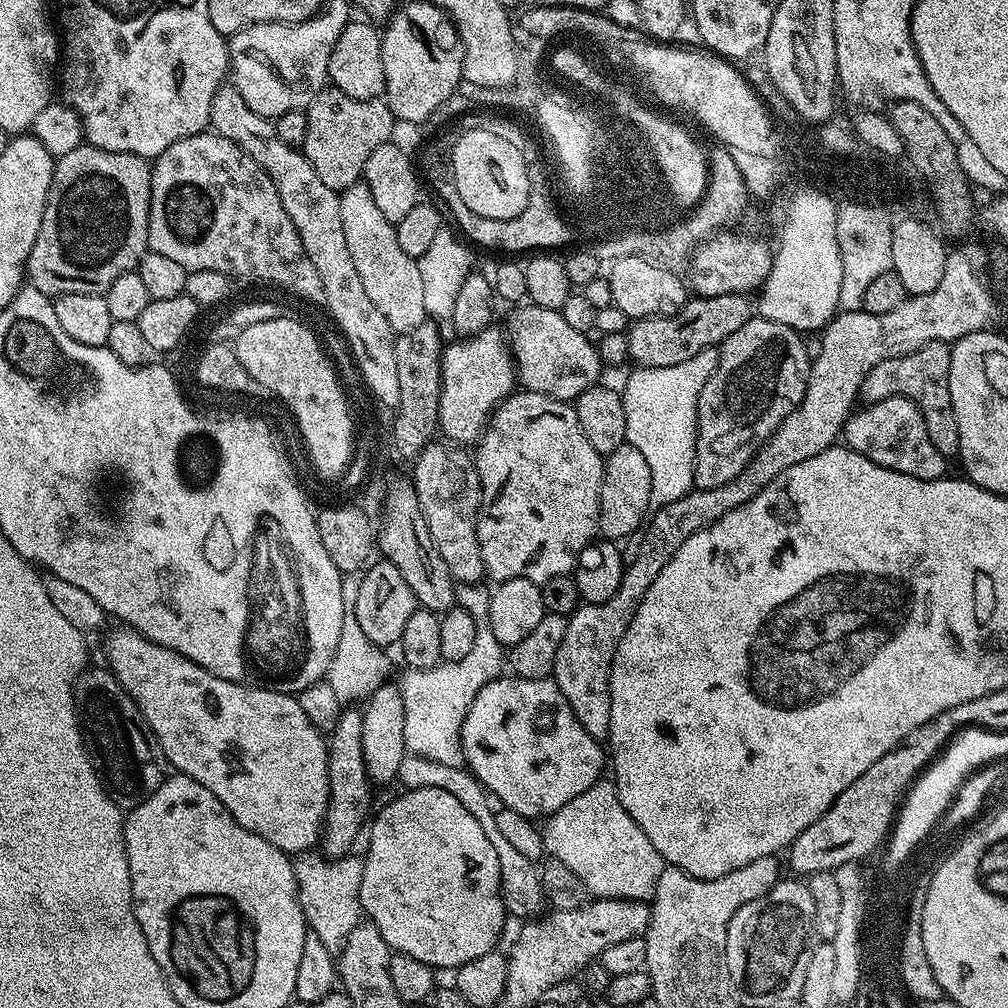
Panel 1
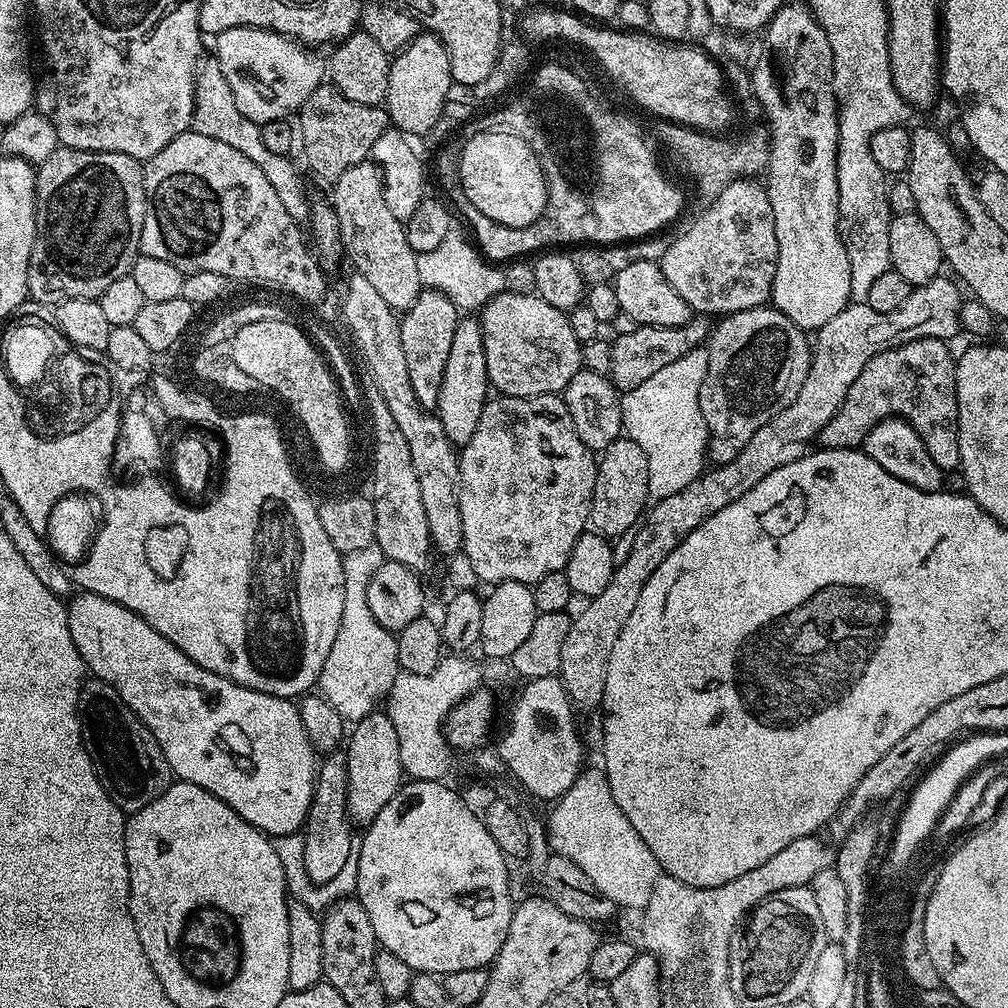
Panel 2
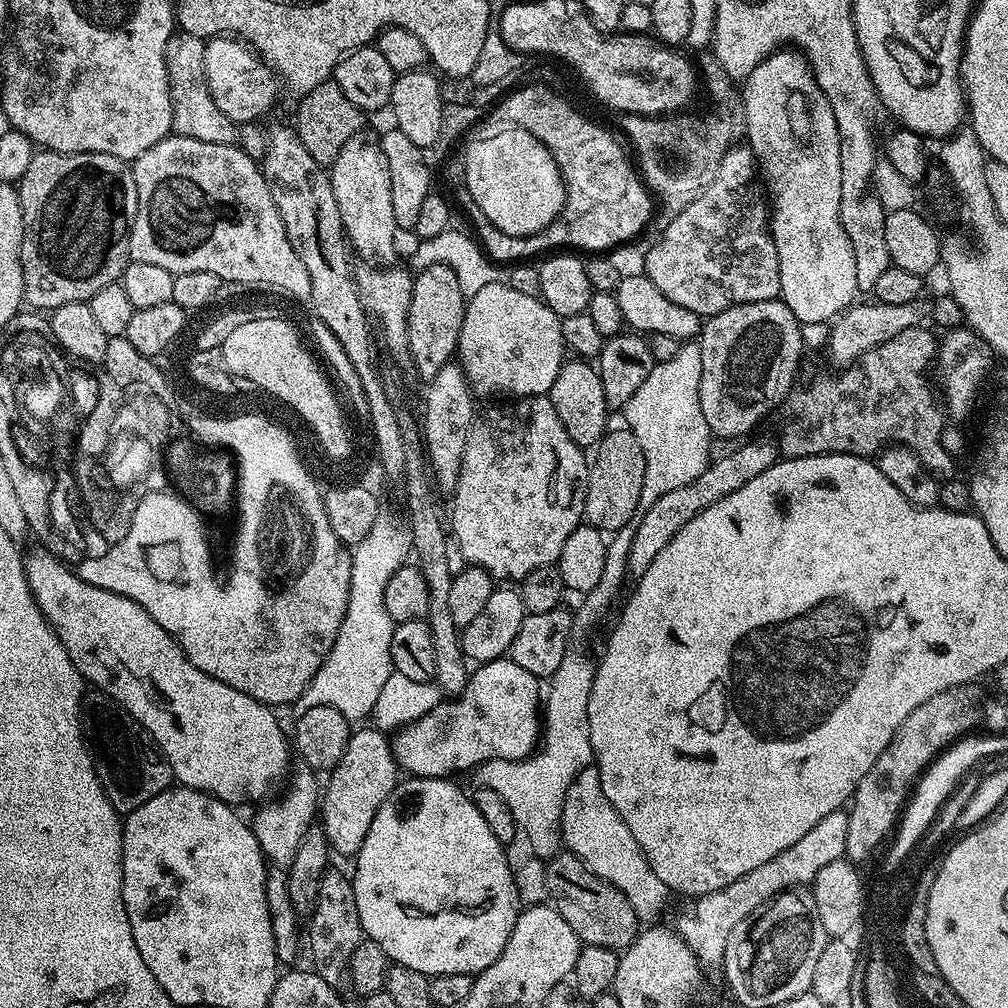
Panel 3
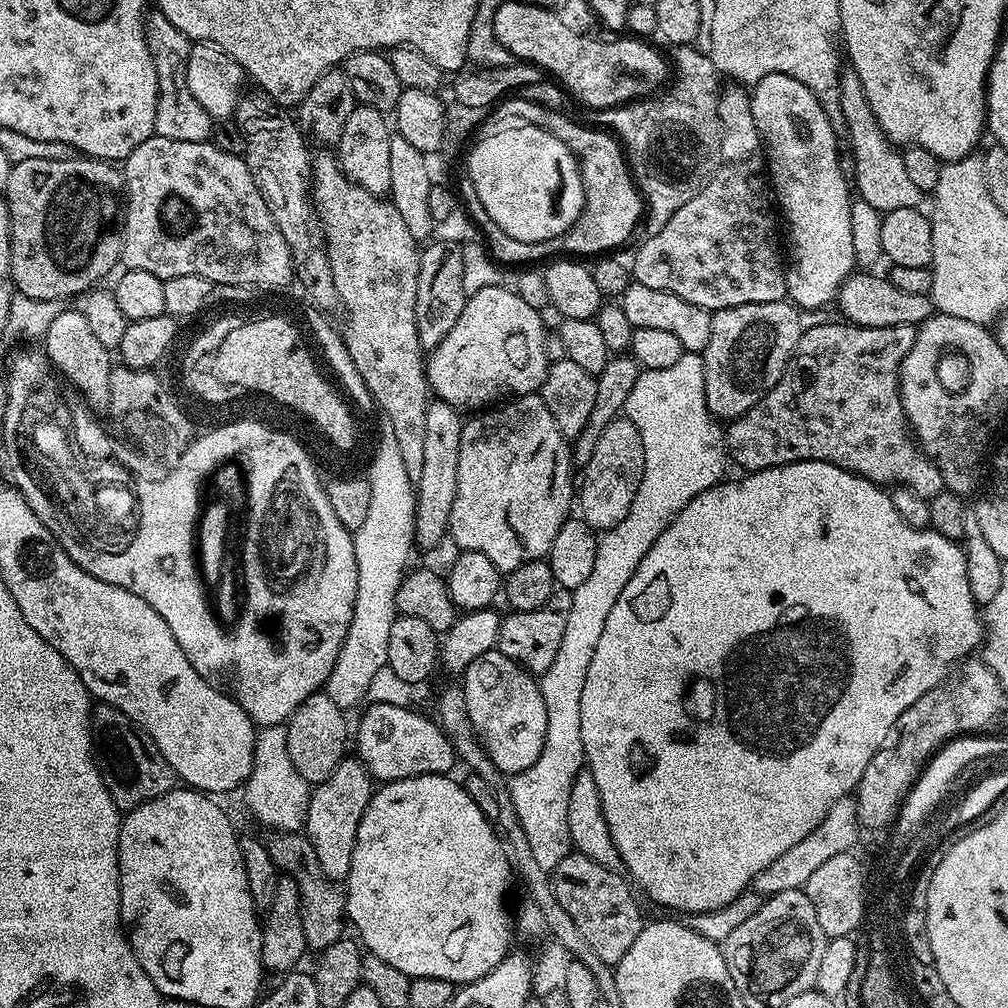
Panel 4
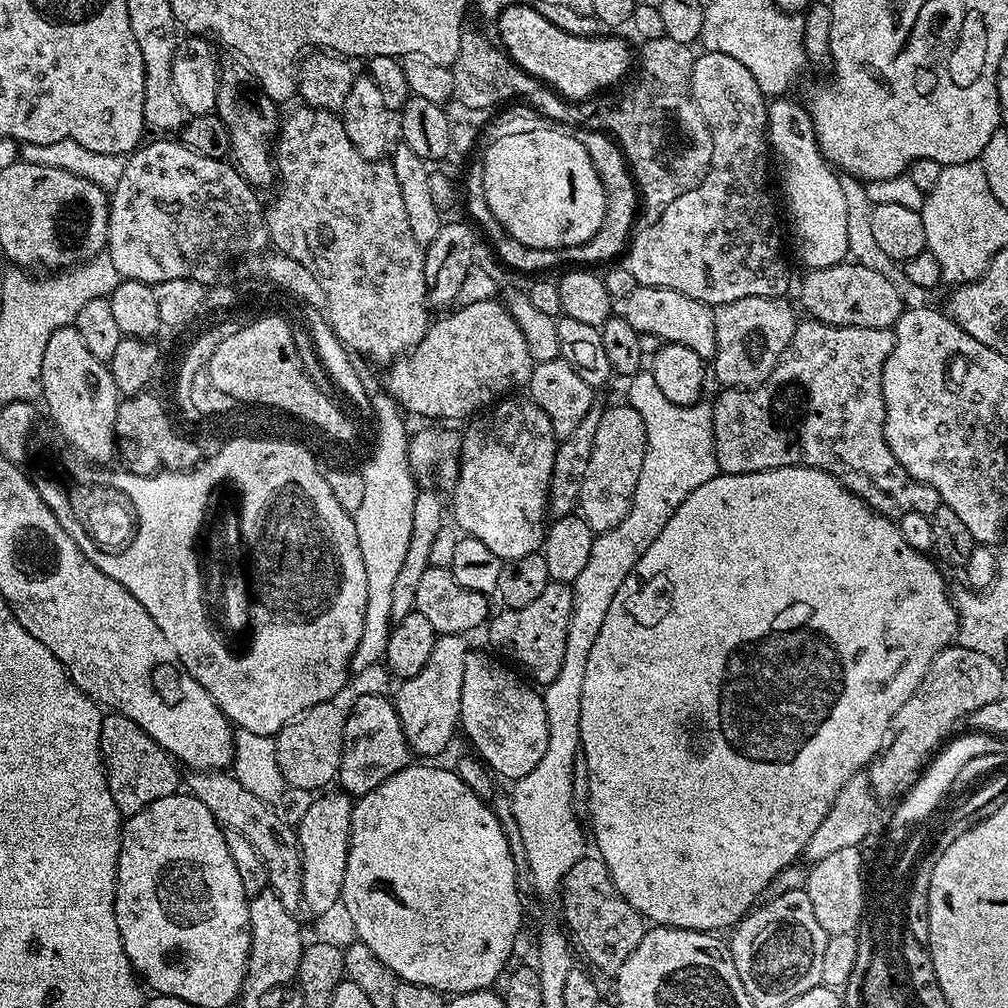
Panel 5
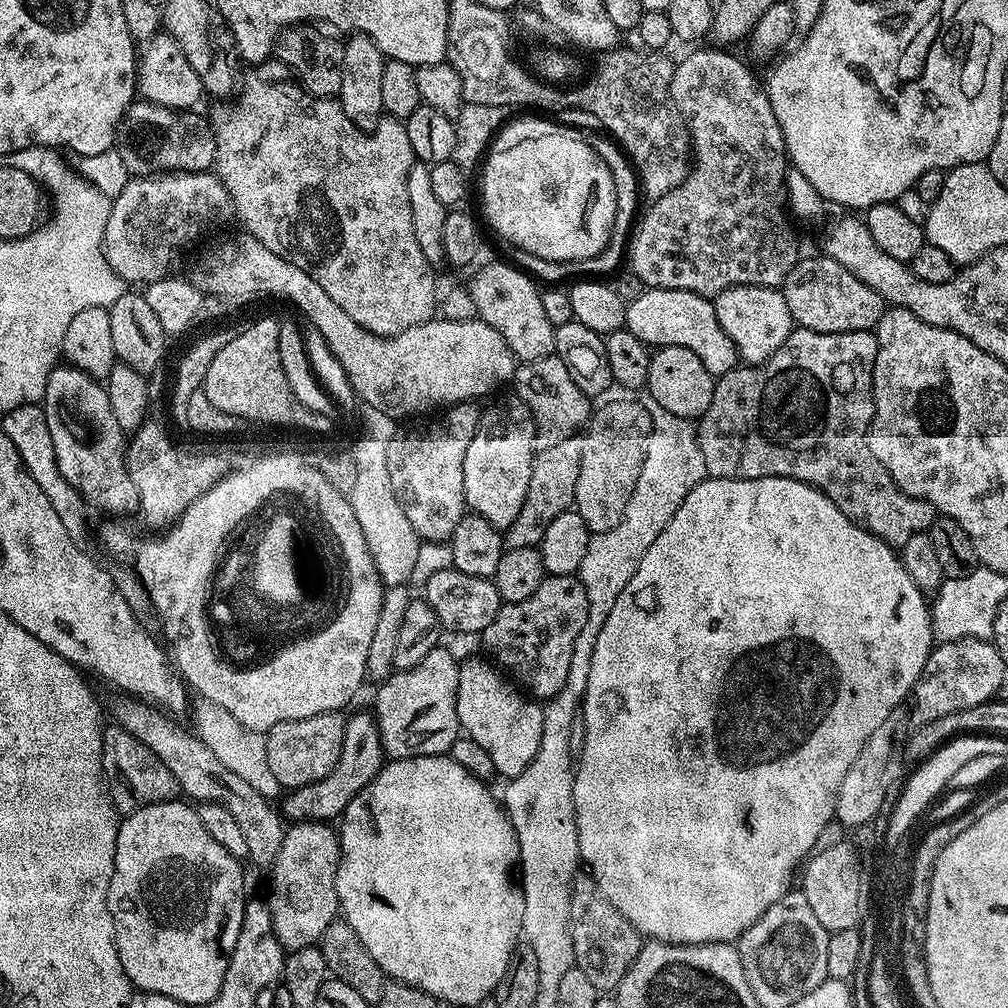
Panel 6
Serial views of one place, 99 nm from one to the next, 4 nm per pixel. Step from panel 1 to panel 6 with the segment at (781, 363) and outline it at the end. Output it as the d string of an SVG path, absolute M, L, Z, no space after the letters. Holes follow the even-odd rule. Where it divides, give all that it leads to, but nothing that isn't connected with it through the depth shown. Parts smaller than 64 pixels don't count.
M735 284L719 292L714 303L718 322L722 330L726 330L730 342L734 342L737 357L745 365L765 364L778 350L778 346L782 346L782 342L786 342L786 338L794 331L790 309L786 306L786 298L779 287Z

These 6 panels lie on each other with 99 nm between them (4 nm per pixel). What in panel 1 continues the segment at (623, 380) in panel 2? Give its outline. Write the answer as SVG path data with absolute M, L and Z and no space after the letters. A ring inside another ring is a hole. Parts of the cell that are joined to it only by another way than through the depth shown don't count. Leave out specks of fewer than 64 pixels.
M718 294L717 296L696 296L689 298L682 306L680 312L675 312L672 316L651 316L645 320L635 321L627 329L628 338L628 358L633 365L642 368L657 368L658 366L678 366L678 362L687 362L694 358L694 354L702 354L702 350L716 348L723 344L738 326L742 326L754 315L754 304L747 295L744 294Z

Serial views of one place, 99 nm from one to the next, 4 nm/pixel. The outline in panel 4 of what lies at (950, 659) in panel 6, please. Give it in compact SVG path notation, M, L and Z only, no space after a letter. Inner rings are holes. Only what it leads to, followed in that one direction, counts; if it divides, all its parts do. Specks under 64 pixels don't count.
M965 658L944 677L934 690L922 694L914 706L910 706L890 726L886 742L870 758L870 766L862 770L854 799L858 818L865 829L884 828L900 815L900 805L916 784L925 764L950 740L979 733L1000 712L1000 703L1006 689L984 665L983 659Z

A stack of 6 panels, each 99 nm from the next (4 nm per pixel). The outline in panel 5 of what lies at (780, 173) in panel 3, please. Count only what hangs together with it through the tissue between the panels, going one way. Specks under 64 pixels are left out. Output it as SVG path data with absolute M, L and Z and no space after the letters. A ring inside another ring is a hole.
M776 98L768 106L768 142L771 151L780 159L784 167L784 200L788 203L788 212L793 216L796 236L800 239L800 256L804 259L804 268L811 270L841 264L849 259L846 236L845 195L839 185L839 175L820 153L816 143L816 131L812 125L812 116L803 103L795 104L789 98Z

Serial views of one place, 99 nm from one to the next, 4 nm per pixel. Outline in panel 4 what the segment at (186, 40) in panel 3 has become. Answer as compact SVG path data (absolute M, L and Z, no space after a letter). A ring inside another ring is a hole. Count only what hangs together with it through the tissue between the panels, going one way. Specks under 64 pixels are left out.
M152 10L147 13L144 21L144 33L146 34L146 46L150 50L150 58L154 66L154 74L158 78L158 102L154 114L154 133L162 138L174 138L174 142L208 142L214 136L214 121L202 106L198 106L198 100L190 94L190 86L186 82L186 62L193 46L193 41L188 39L166 14Z

